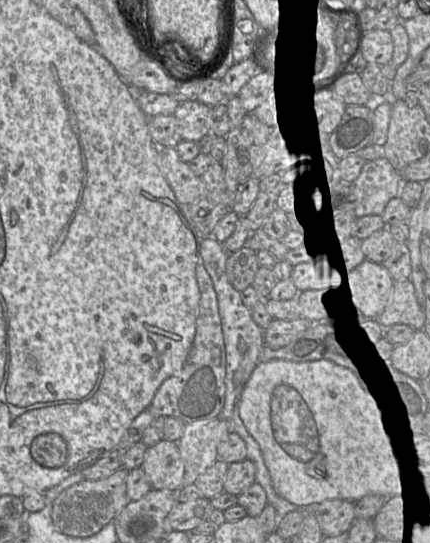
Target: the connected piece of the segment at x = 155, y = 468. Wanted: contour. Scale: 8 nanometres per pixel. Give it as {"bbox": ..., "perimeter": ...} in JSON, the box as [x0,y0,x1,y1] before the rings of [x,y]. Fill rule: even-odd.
{"bbox":[141,439,184,491],"perimeter":[[[163,439],[148,447],[141,468],[153,489],[178,491],[183,486],[184,463],[176,442]]]}

